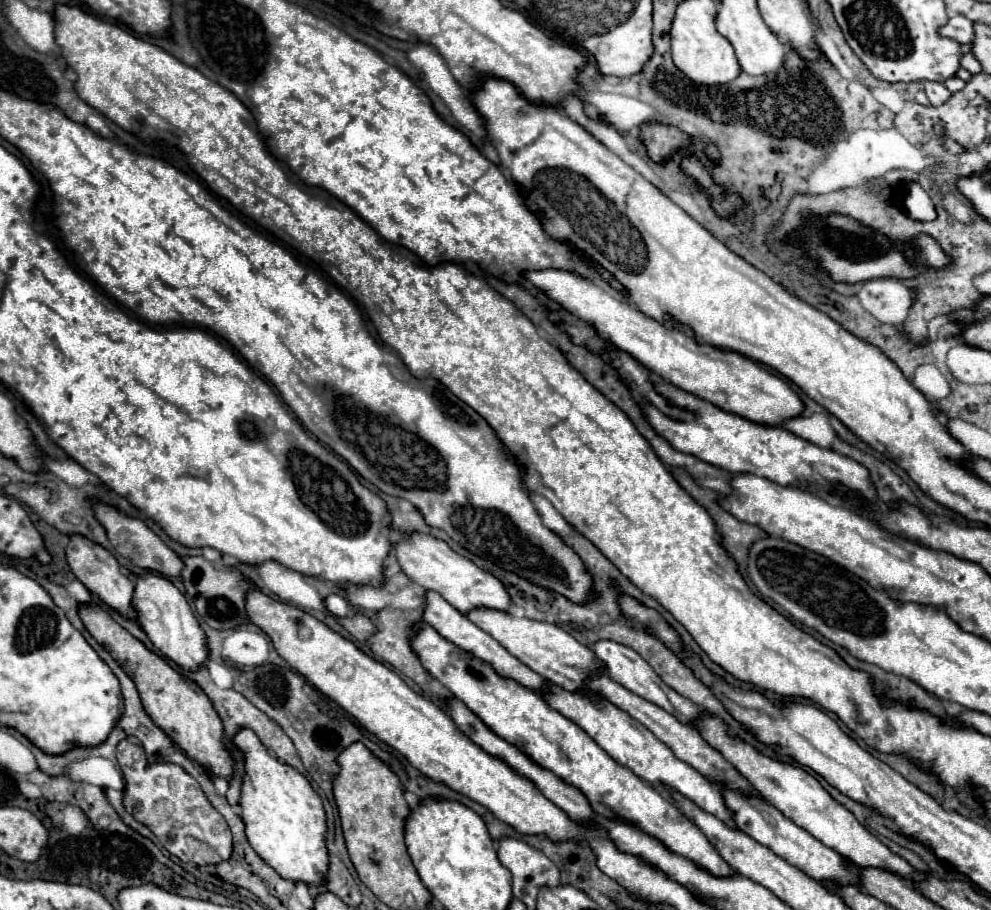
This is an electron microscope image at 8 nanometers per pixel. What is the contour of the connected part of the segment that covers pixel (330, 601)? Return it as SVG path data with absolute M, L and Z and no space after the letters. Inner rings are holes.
M328 595L328 597L324 599L324 607L326 607L332 615L336 615L336 617L348 617L348 615L350 615L350 605L348 605L348 601L346 601L344 597L340 597L340 595Z

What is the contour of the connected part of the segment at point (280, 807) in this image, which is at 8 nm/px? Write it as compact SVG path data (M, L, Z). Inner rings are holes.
M242 727L232 743L244 757L240 811L252 849L284 879L322 883L328 871L328 849L324 843L326 815L320 797L304 775L272 757L252 729Z

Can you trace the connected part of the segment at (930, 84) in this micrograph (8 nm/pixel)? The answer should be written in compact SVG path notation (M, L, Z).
M922 81L922 85L924 85L924 91L926 91L926 95L928 95L928 99L930 99L930 103L932 105L942 105L952 93L942 85L942 83L938 83L938 81Z

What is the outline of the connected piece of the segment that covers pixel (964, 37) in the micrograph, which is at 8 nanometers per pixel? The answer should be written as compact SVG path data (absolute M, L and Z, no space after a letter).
M950 15L940 33L958 43L972 43L972 21L964 15Z

